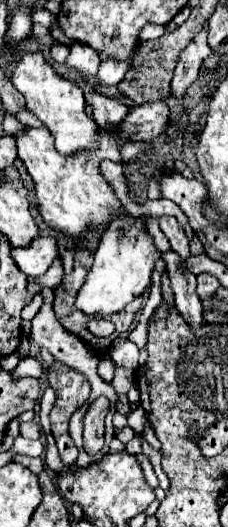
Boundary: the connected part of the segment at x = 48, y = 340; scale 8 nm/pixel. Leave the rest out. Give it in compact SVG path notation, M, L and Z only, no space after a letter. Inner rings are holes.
M43 286L43 288L41 288L41 294L43 294L43 306L41 306L39 314L33 318L31 338L33 338L39 346L45 346L45 348L55 356L55 360L61 360L63 364L69 364L69 366L77 368L79 372L87 374L87 380L91 382L91 396L89 396L87 404L91 404L91 402L93 402L93 400L97 400L99 396L107 396L107 398L111 400L111 410L109 410L109 414L107 414L105 418L105 444L102 450L97 454L97 456L95 456L95 458L91 458L89 454L79 454L79 458L77 458L77 462L75 462L75 468L77 468L77 466L89 466L93 460L101 460L101 458L107 454L107 450L109 450L109 446L113 440L113 424L111 424L111 418L113 418L113 414L117 412L115 404L117 404L117 400L119 400L119 398L117 398L117 394L115 394L113 386L111 386L109 382L101 380L101 376L97 374L97 364L99 364L97 354L95 354L95 352L93 352L93 350L83 342L83 340L79 340L75 334L67 332L67 330L59 324L59 320L55 318L55 312L53 312L53 290L51 290L51 288L47 288L47 286Z

